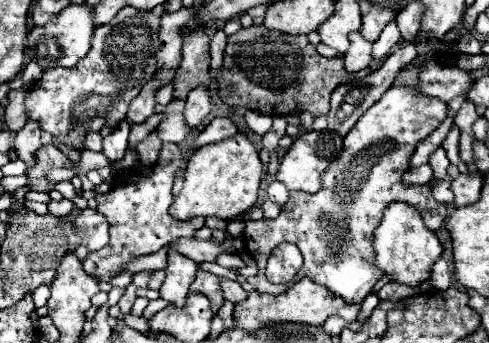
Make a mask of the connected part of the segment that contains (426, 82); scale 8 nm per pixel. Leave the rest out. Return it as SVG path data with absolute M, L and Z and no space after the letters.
M427 62L419 76L419 90L427 96L441 98L443 102L451 102L453 98L467 94L473 86L473 78L469 72L453 66L441 66L437 62Z

